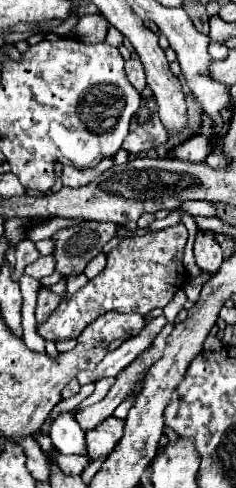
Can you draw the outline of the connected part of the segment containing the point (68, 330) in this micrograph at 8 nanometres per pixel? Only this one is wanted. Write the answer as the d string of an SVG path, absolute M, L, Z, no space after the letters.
M176 223L168 229L146 233L142 237L122 239L116 249L108 253L106 269L90 279L80 291L74 295L66 295L62 303L50 313L50 317L36 325L36 331L46 341L64 341L76 339L78 333L86 329L94 319L108 311L118 313L140 313L146 315L156 307L166 307L174 293L182 289L188 279L188 273L182 265L184 245L188 241L188 231L182 223Z

